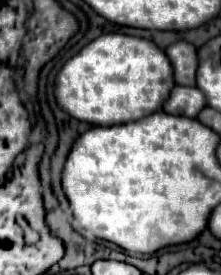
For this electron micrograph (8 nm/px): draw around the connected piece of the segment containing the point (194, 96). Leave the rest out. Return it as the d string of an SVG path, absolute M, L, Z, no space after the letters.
M176 86L170 98L162 104L162 110L168 114L182 114L188 118L196 118L196 114L204 108L204 96L200 90L190 86Z

